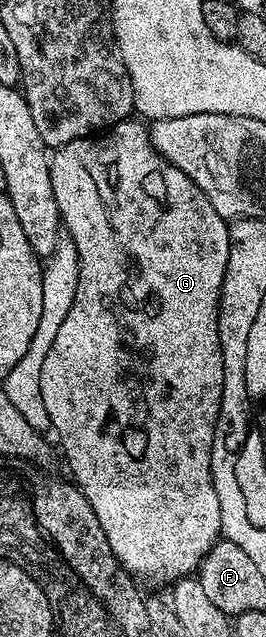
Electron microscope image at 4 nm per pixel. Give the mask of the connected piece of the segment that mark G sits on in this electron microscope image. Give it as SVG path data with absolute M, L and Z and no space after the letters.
M138 118L121 120L119 124L115 124L113 128L103 131L101 134L85 136L82 140L73 140L57 148L50 156L50 177L52 178L52 194L58 203L59 212L62 213L62 223L65 231L70 231L67 232L68 238L76 246L78 261L80 262L80 278L76 286L76 298L72 302L72 310L68 310L68 318L64 318L64 323L60 325L60 331L56 334L52 346L48 346L48 355L44 358L44 367L40 370L40 394L44 394L44 410L48 410L50 427L55 433L58 431L58 440L62 443L62 452L66 455L66 464L70 467L71 474L69 473L69 475L72 477L73 483L77 484L78 489L84 494L84 498L88 498L92 510L96 510L96 519L100 521L100 527L104 530L104 538L108 538L108 546L112 546L112 554L118 559L119 564L127 572L138 578L141 578L141 576L163 576L168 582L174 582L179 578L193 577L201 566L202 560L208 554L208 550L212 550L212 546L217 544L222 536L220 498L216 498L216 490L212 482L212 446L214 445L214 427L220 414L222 391L224 390L224 358L222 357L222 347L218 341L218 303L220 302L220 294L222 293L224 276L228 266L230 229L227 221L222 220L220 214L216 214L216 210L212 206L212 202L208 202L204 190L200 190L200 186L196 186L196 182L192 182L192 178L188 178L188 174L184 174L184 170L180 170L172 162L165 160L150 145L149 127Z

